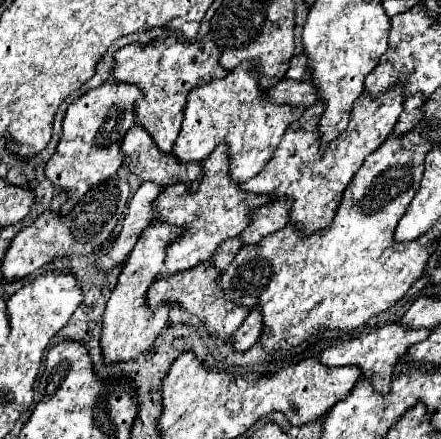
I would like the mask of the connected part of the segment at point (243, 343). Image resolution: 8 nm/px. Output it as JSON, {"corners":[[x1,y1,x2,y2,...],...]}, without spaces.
{"corners":[[252,308,250,314,248,314,248,318,234,332,234,338,232,338,234,352,246,352,258,340,260,332,262,332,262,316,260,316,260,310,258,308]]}

